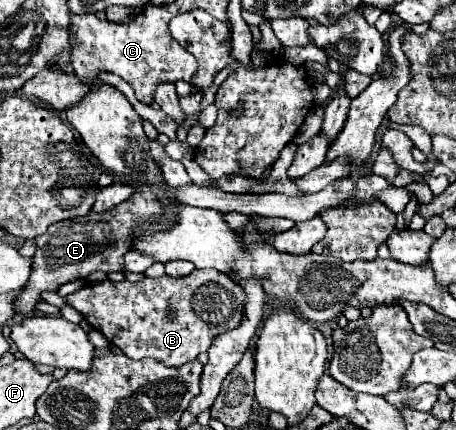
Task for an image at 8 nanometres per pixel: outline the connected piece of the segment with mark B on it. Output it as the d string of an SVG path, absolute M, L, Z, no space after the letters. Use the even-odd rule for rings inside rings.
M194 269L186 277L160 277L160 279L142 279L138 283L122 281L114 283L110 279L100 283L88 283L80 287L78 291L66 295L66 301L94 327L98 329L112 345L122 349L124 355L132 359L152 357L168 367L184 365L192 359L196 359L200 353L208 351L214 337L218 333L230 331L240 325L244 315L244 291L230 279L226 273L218 273L216 269ZM174 311L174 319L168 317L168 313Z

